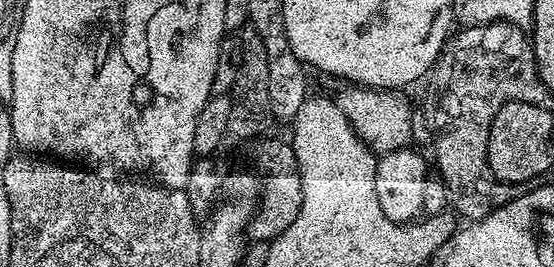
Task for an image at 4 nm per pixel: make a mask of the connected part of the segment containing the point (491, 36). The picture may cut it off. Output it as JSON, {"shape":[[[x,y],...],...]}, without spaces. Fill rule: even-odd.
{"shape":[[[498,24],[466,27],[458,32],[447,43],[449,89],[433,91],[429,95],[429,107],[433,110],[429,127],[434,131],[433,155],[441,170],[437,171],[445,183],[452,210],[462,220],[472,221],[487,217],[496,207],[519,197],[522,188],[512,183],[500,183],[491,173],[487,159],[483,159],[481,149],[471,153],[469,145],[453,145],[453,107],[457,107],[461,115],[469,115],[469,123],[473,123],[477,131],[485,131],[485,141],[488,142],[491,121],[503,105],[511,101],[523,101],[525,104],[535,101],[535,64],[532,50],[515,53],[507,48],[507,43],[499,36]],[[453,99],[457,99],[457,103],[453,103]]]}

